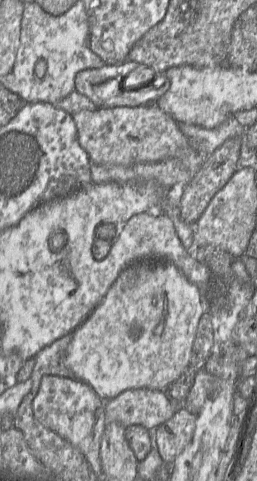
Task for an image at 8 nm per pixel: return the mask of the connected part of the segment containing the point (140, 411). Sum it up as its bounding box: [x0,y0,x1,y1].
[105,388,176,431]

